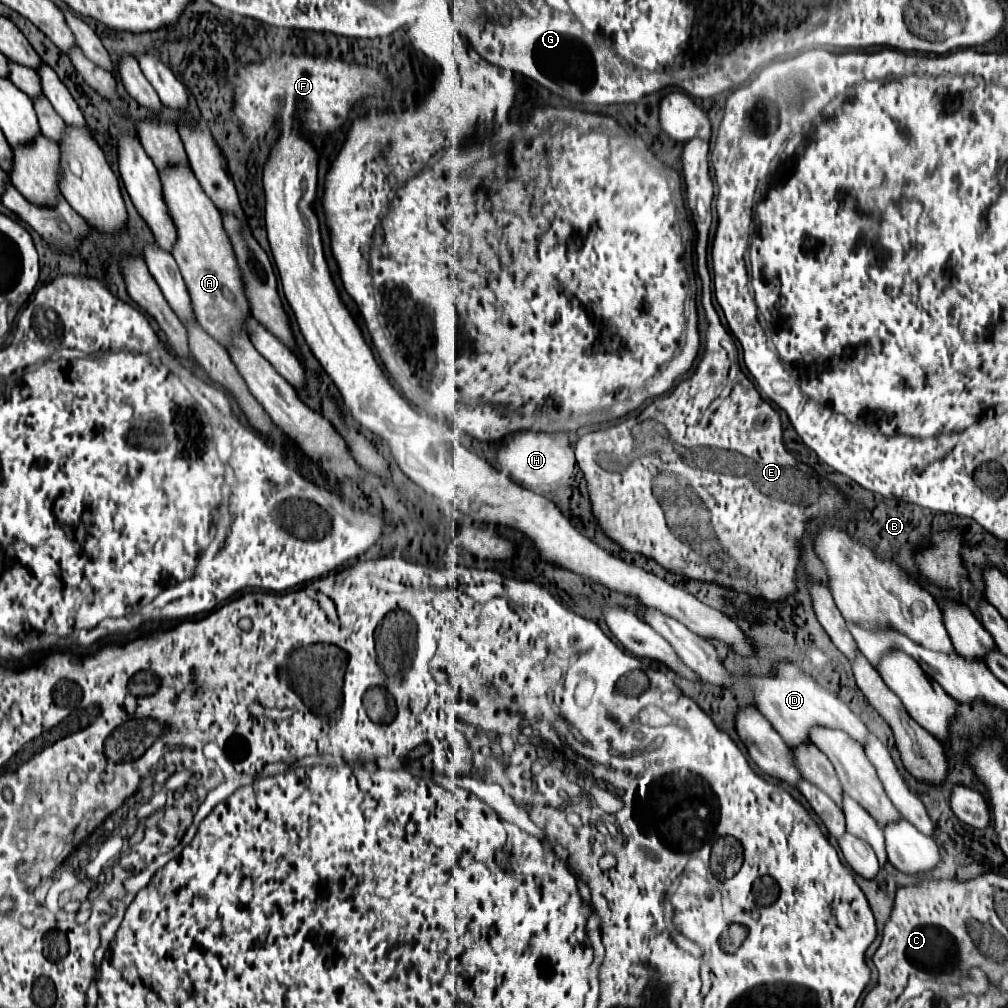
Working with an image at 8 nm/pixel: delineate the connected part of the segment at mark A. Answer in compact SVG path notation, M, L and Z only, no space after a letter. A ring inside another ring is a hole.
M169 163L165 169L159 169L159 179L163 187L163 201L177 231L171 255L185 279L193 311L201 327L225 345L225 331L229 331L229 323L237 323L237 327L241 327L239 315L241 311L249 311L249 305L245 303L245 295L241 295L241 283L237 283L237 259L233 259L233 251L229 251L229 239L225 239L219 209L205 195L189 165Z

